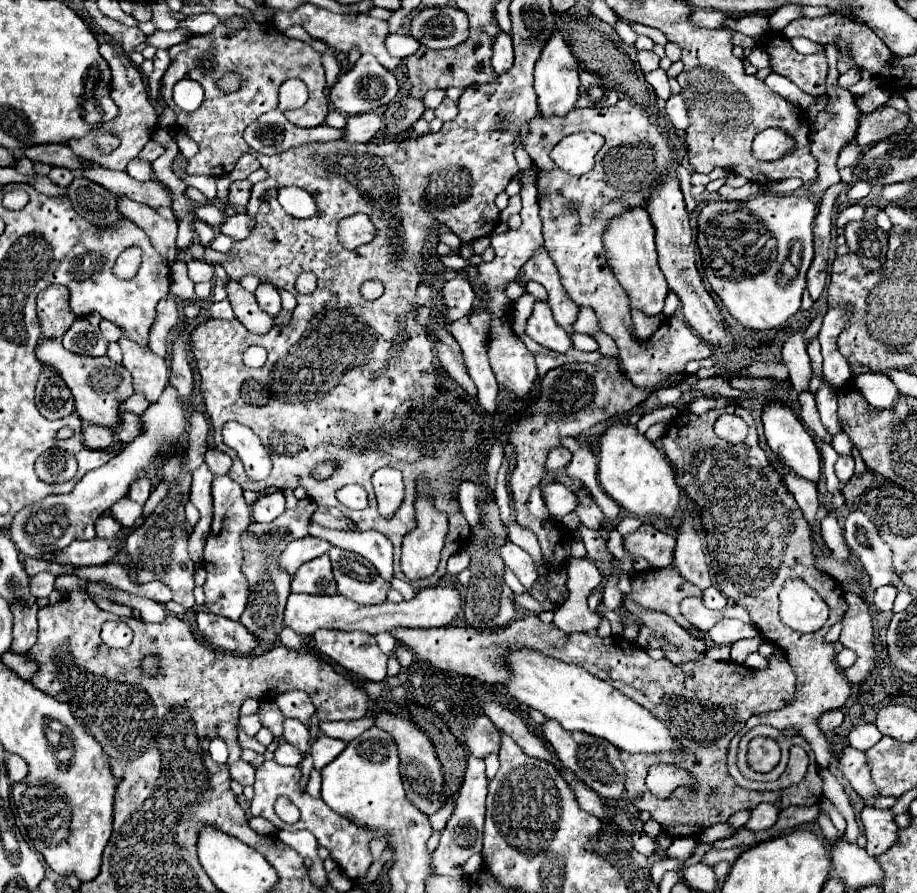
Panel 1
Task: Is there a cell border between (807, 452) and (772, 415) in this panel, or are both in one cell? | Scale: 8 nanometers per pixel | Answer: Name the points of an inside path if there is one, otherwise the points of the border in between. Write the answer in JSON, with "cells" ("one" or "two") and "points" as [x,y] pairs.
{"cells":"one","points":[[789,438]]}

